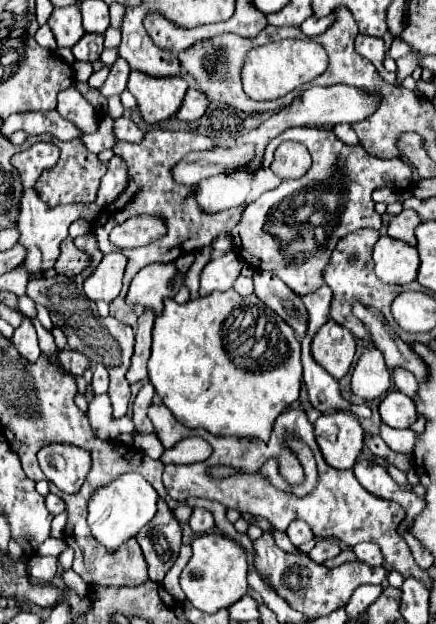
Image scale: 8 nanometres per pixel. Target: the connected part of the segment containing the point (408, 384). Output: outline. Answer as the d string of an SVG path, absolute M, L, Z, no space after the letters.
M396 367L392 371L392 379L394 379L394 383L400 391L404 391L408 397L414 397L414 393L418 389L418 381L416 381L416 377L412 377L410 371L406 371L402 367Z

